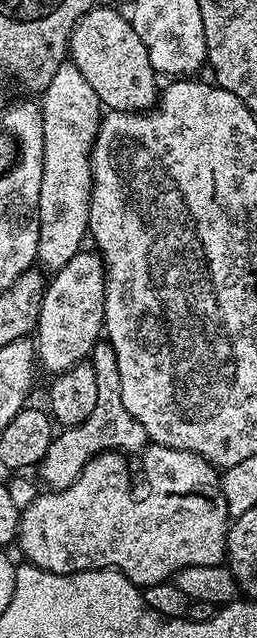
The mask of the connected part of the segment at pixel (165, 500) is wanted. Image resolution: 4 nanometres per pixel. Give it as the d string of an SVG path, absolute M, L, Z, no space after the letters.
M148 443L141 453L143 459L143 476L147 479L147 497L138 500L131 493L131 472L127 469L128 457L121 452L100 452L81 470L81 474L68 488L44 491L44 496L39 496L31 505L22 509L19 518L19 530L17 533L17 548L24 552L26 563L35 564L41 570L49 570L53 574L73 574L74 572L88 572L98 568L116 568L123 572L125 578L129 578L140 586L146 584L159 584L162 580L170 581L181 570L189 566L213 566L223 564L227 554L227 530L229 517L225 506L225 494L221 483L220 469L210 464L205 458L201 458L197 452L186 452L170 448L164 444Z

